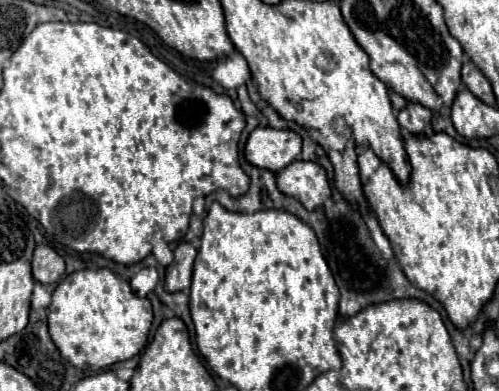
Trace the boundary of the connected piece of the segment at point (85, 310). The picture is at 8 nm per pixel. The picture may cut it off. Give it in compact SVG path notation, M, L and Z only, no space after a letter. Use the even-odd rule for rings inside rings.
M108 268L80 270L80 272L74 272L74 274L66 276L56 286L56 290L52 294L52 304L48 308L50 338L52 338L54 346L58 348L60 356L64 360L68 360L78 370L98 372L98 370L104 370L104 368L116 364L116 362L122 362L122 360L128 360L128 358L140 354L142 348L146 346L150 326L152 326L150 300L148 298L138 298L132 292L130 284L126 280L114 276Z

